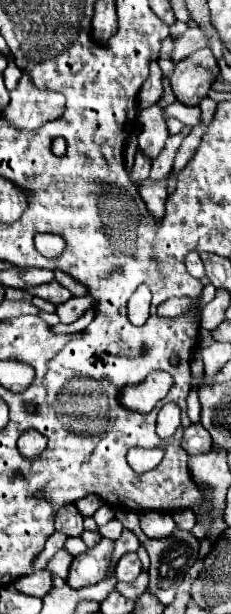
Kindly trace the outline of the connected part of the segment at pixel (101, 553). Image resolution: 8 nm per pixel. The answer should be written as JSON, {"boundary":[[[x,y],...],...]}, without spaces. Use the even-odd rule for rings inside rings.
{"boundary":[[[102,539],[94,549],[88,549],[86,553],[74,557],[70,575],[68,575],[68,585],[74,589],[80,589],[102,581],[106,575],[106,569],[110,567],[112,549],[114,549],[114,541]]]}

